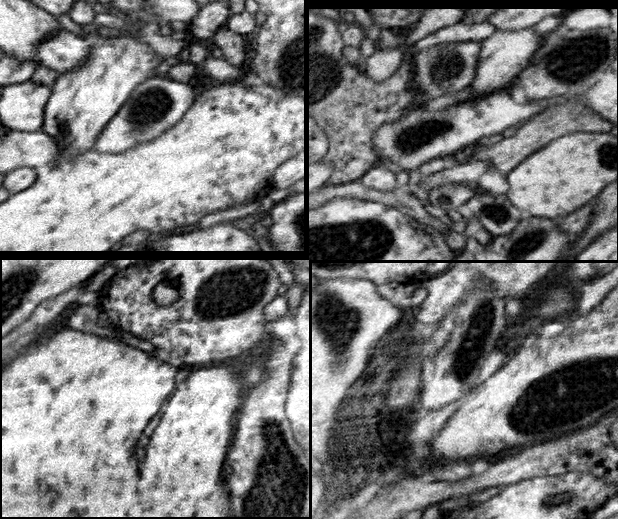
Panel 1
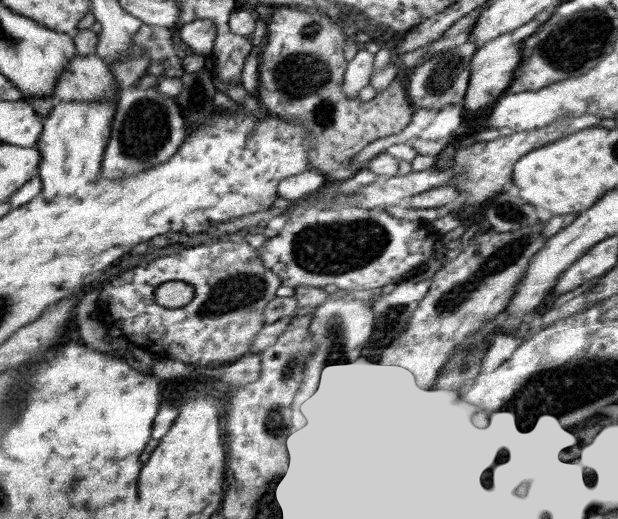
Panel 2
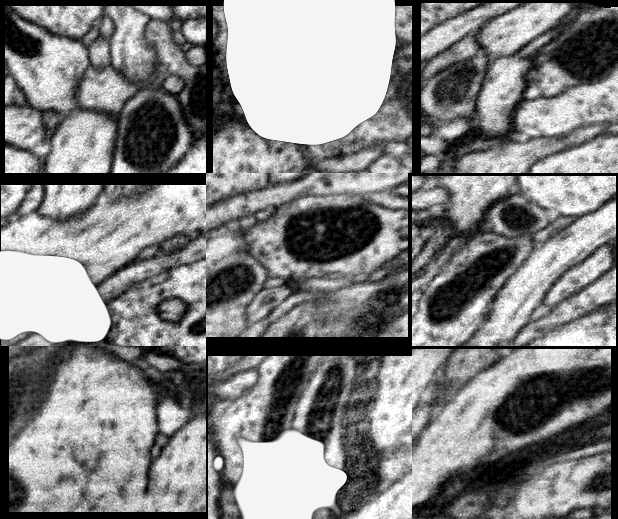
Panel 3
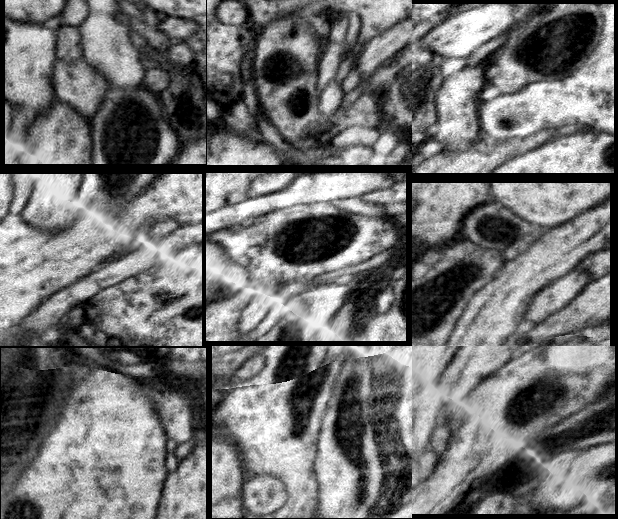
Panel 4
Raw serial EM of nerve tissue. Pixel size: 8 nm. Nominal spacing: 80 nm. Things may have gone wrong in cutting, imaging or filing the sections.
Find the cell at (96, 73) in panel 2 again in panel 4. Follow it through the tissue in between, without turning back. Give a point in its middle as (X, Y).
(77, 84)

